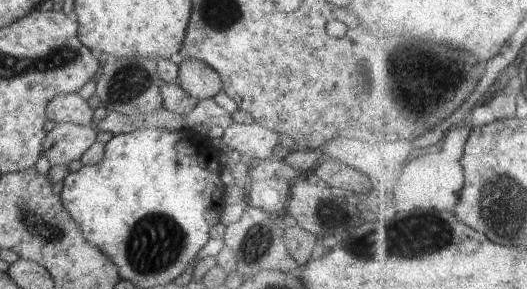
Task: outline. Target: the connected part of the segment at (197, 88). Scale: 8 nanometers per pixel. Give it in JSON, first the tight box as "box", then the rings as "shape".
{"box":[177,58,222,100],"shape":[[[186,58],[178,64],[177,84],[196,100],[212,98],[222,89],[219,74],[214,69]]]}

